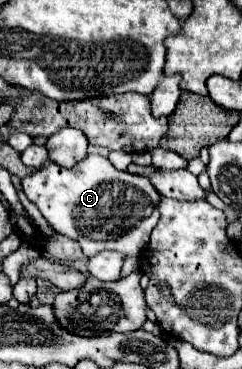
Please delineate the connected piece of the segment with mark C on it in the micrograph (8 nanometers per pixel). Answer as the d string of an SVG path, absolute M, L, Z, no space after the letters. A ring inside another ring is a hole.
M87 155L71 169L49 163L41 171L23 177L23 191L57 233L79 239L87 257L105 249L119 251L125 257L137 257L147 249L149 235L159 221L161 195L153 189L147 177L119 171L101 155ZM127 203L135 203L129 205L129 209L143 209L143 217L137 219L133 211L125 211L125 219L119 217L119 209L125 209Z

